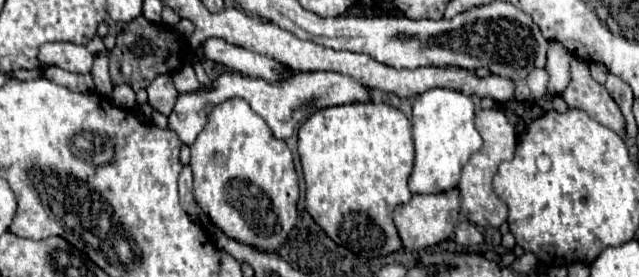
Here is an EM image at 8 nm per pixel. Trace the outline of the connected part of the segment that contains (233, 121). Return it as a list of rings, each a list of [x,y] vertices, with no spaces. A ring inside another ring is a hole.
[[[228,99],[212,109],[204,131],[190,149],[194,199],[200,209],[228,237],[262,251],[276,251],[298,219],[300,189],[286,143],[272,135],[244,99]]]

